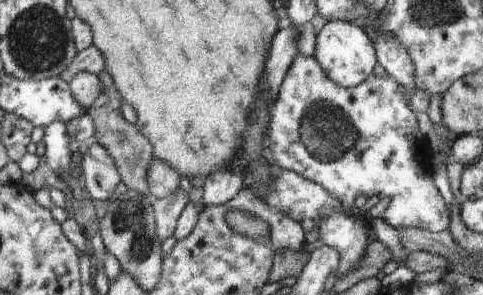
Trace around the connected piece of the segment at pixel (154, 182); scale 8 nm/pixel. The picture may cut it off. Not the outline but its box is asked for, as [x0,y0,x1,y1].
[148,158,180,199]

